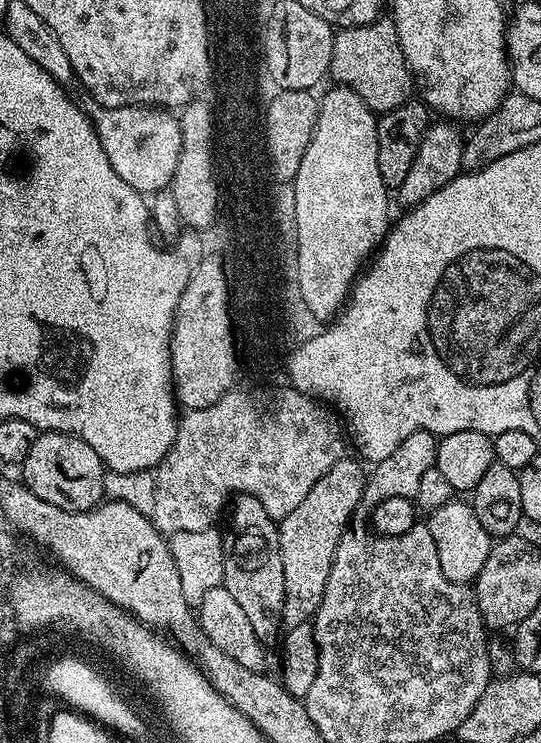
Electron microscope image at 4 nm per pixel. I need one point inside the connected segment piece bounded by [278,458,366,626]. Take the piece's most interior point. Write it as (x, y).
(310, 535)

